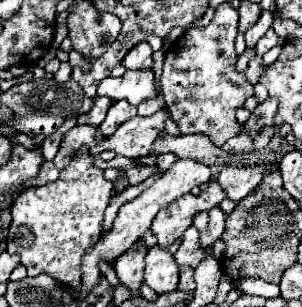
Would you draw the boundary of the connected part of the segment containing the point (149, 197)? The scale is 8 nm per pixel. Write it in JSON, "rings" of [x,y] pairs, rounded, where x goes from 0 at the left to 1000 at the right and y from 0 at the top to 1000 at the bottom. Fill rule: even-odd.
{"rings":[[[586,521],[553,560],[540,560],[533,580],[520,580],[487,619],[474,619],[447,651],[421,658],[414,671],[394,678],[387,710],[374,723],[374,736],[361,749],[348,749],[348,762],[328,775],[321,795],[308,795],[275,847],[268,847],[268,886],[275,886],[275,938],[308,938],[328,906],[334,906],[334,879],[328,879],[328,853],[354,853],[374,860],[414,814],[427,814],[427,795],[440,795],[440,782],[467,775],[480,749],[493,749],[507,704],[520,704],[520,691],[533,678],[546,678],[546,664],[566,664],[579,645],[619,632],[632,612],[646,606],[672,606],[699,586],[699,547],[639,521]]]}

